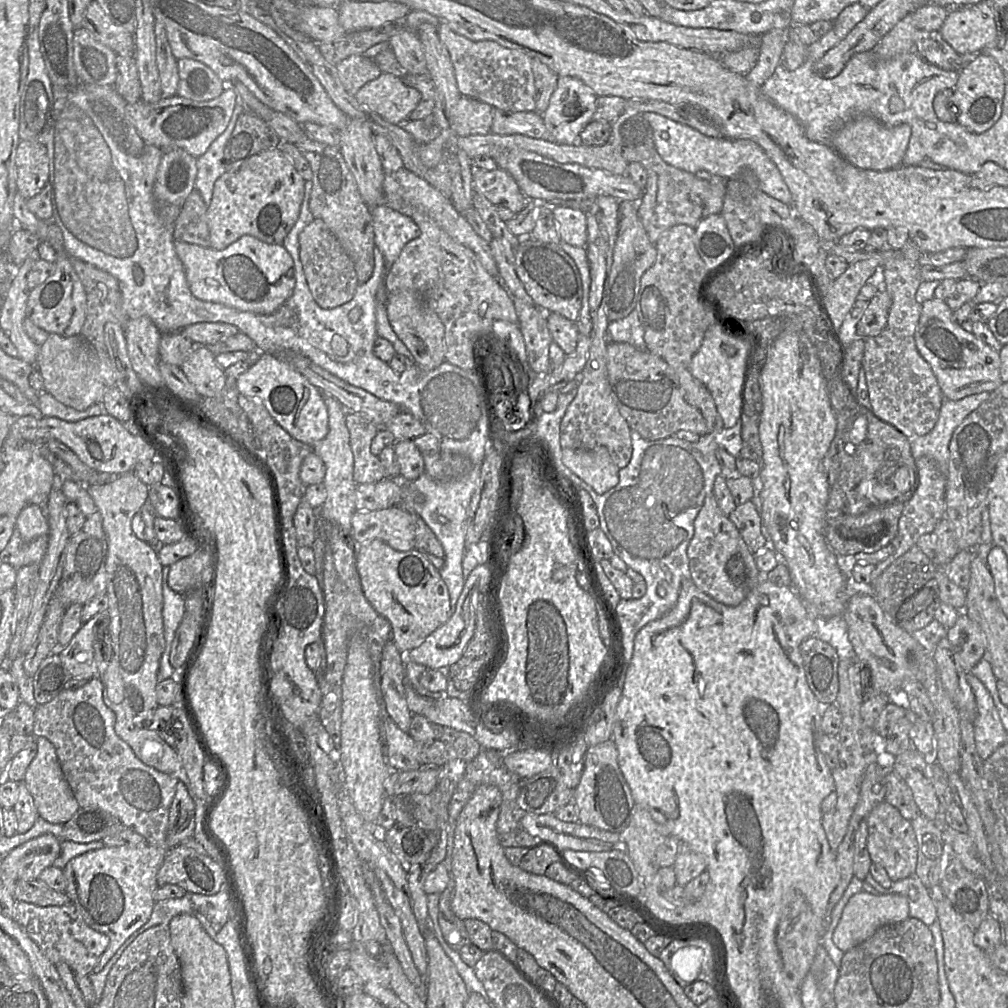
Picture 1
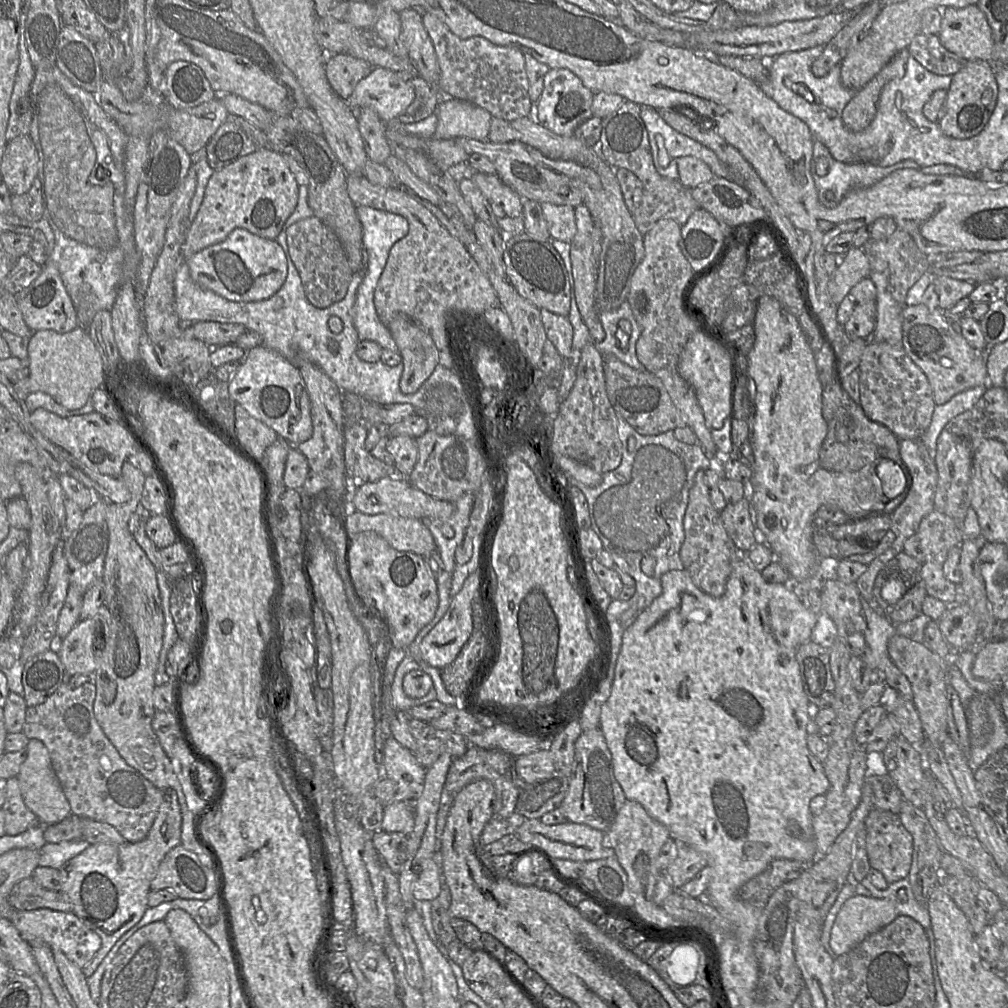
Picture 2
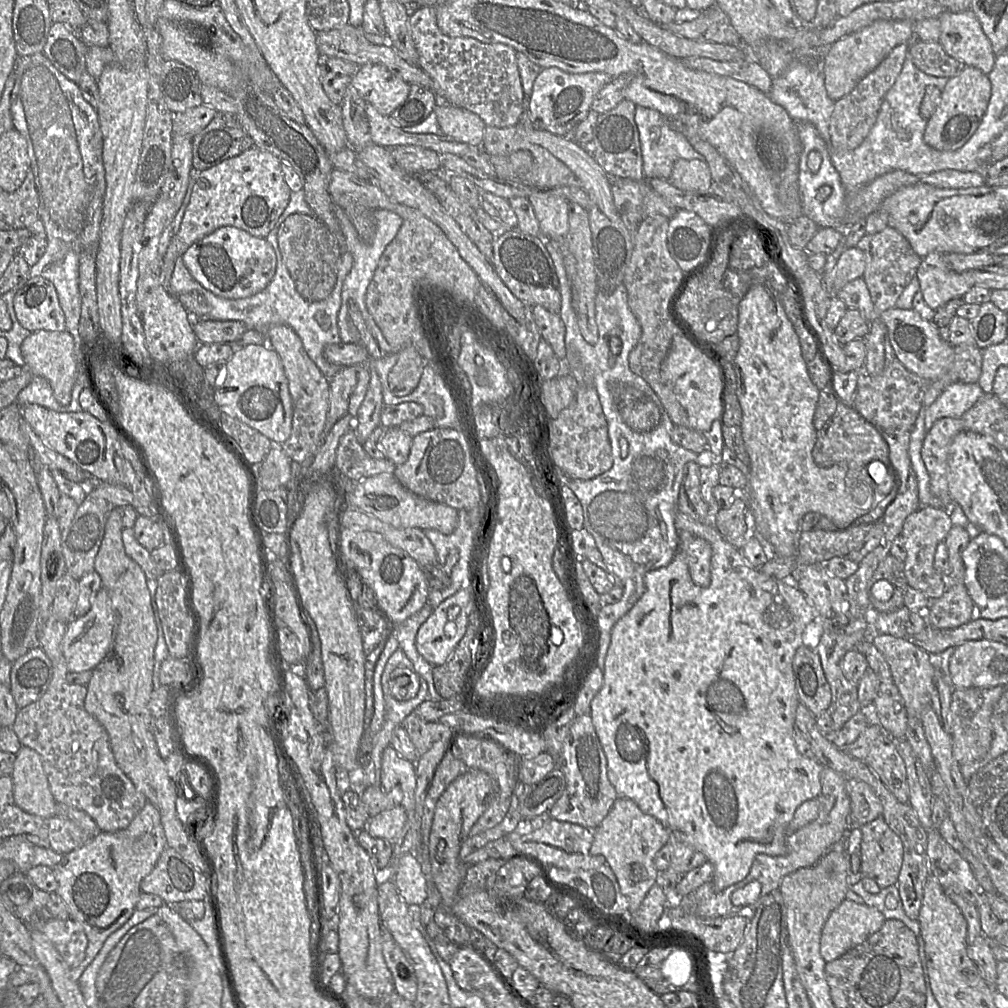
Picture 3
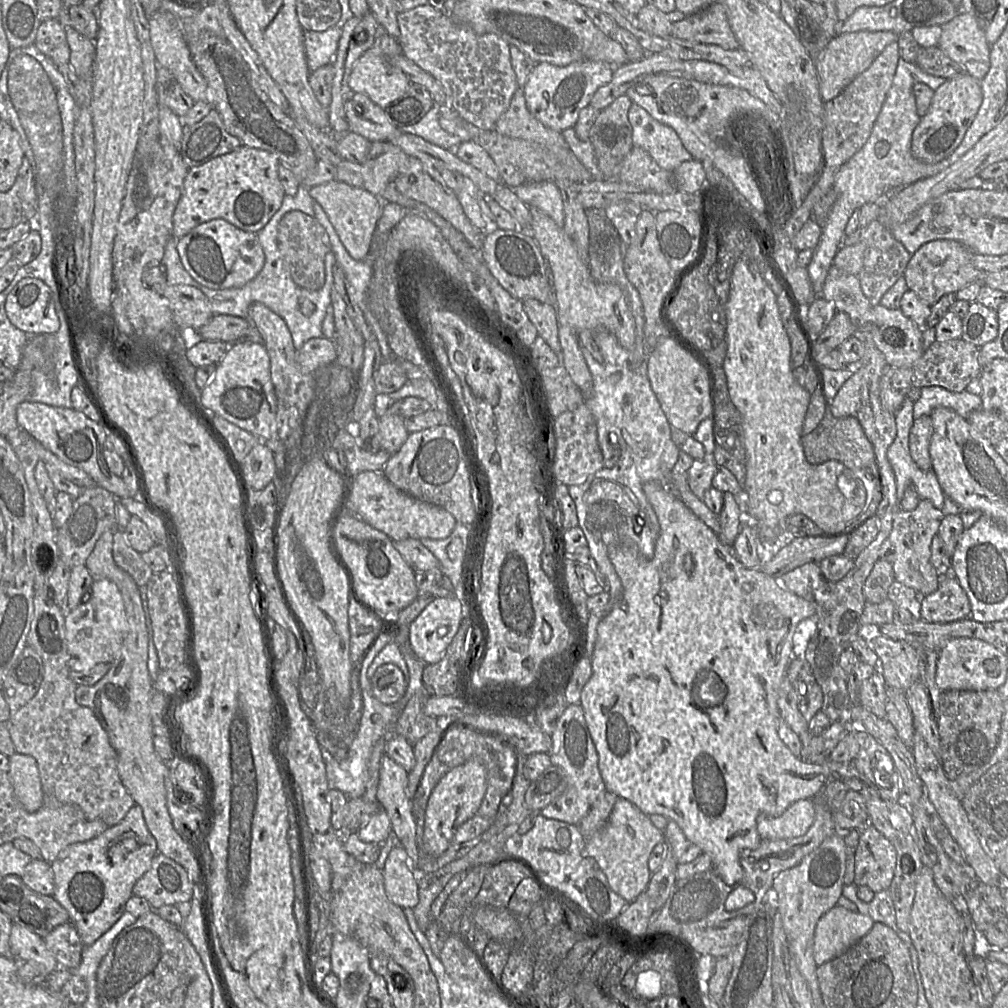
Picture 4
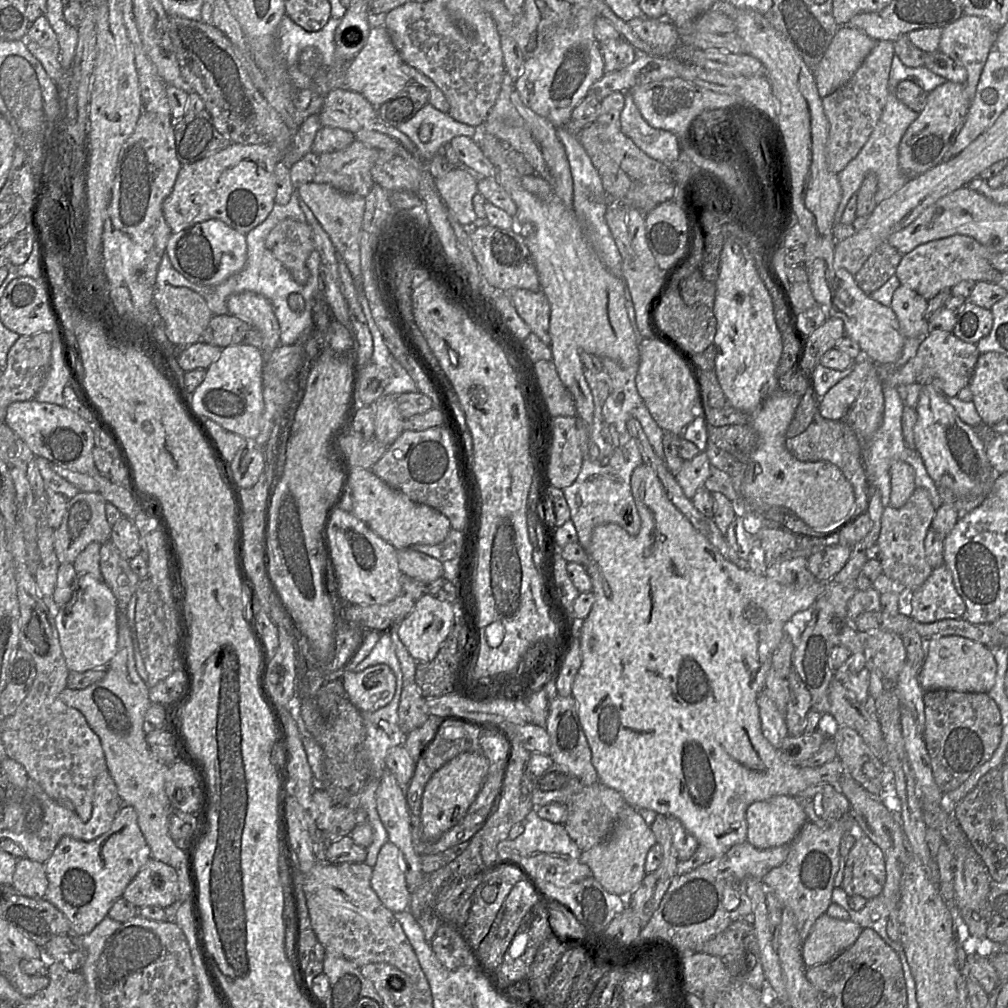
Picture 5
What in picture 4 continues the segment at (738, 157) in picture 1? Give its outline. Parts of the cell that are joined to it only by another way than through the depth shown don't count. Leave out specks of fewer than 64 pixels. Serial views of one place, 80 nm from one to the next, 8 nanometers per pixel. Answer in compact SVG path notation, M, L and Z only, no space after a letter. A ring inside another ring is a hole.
M632 103L628 111L634 145L645 150L664 170L672 172L682 162L693 159L676 131Z

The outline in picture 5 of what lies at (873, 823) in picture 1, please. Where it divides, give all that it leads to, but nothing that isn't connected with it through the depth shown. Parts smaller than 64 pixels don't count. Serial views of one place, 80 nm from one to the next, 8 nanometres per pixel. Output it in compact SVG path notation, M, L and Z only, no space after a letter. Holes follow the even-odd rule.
M860 835L845 860L840 887L849 897L860 895L869 900L882 893L885 882L883 851L866 835Z

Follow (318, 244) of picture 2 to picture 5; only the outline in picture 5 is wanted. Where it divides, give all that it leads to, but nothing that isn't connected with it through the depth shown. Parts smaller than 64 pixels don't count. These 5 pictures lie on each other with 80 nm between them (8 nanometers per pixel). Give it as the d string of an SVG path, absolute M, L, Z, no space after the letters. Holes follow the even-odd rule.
M282 220L268 234L265 246L289 271L294 281L305 285L310 278L307 260L315 251L313 231L307 222Z

